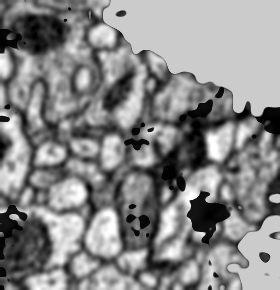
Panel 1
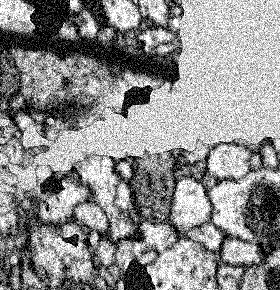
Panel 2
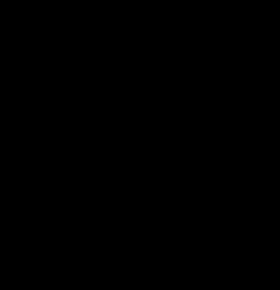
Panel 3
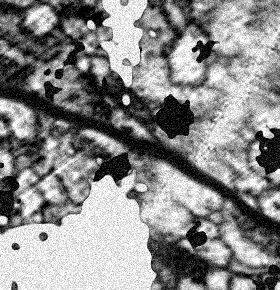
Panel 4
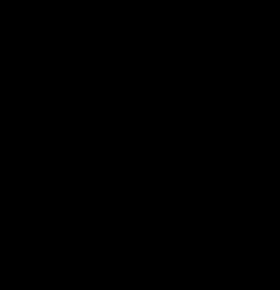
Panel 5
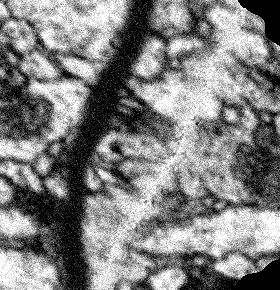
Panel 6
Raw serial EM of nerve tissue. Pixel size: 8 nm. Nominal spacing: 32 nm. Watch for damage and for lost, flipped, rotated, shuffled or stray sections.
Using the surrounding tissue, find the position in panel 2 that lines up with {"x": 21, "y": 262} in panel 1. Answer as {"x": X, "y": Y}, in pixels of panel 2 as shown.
{"x": 274, "y": 231}

